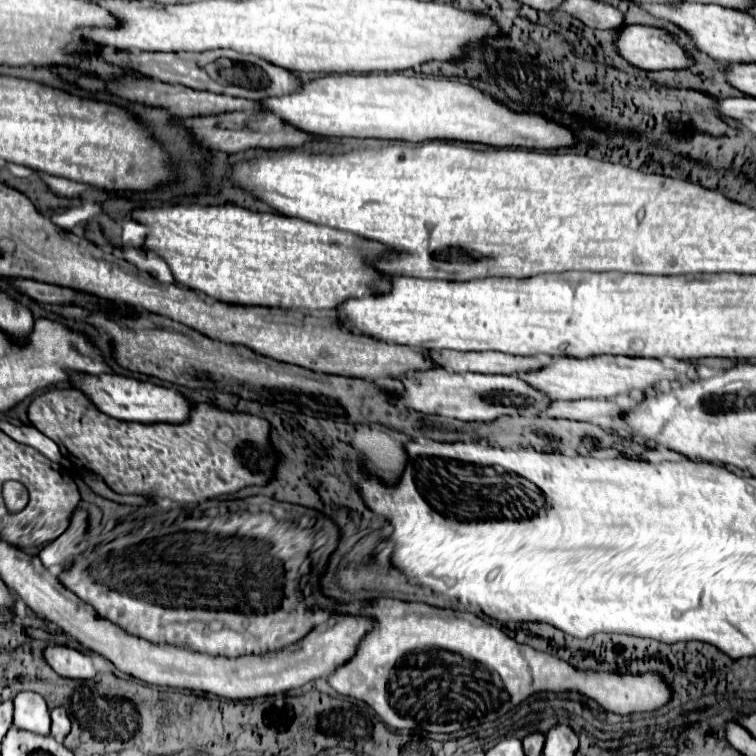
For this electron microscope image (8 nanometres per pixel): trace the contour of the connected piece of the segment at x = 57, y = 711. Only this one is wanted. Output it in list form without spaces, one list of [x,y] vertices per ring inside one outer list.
[[[54,708],[52,710],[52,736],[56,738],[56,742],[64,742],[68,732],[70,732],[70,720],[64,708]]]

